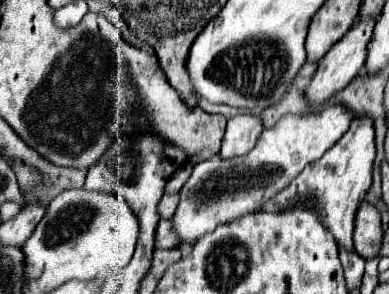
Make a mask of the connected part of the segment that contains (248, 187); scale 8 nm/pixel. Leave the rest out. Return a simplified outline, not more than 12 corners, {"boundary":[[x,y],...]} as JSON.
{"boundary":[[284,116],[256,146],[194,166],[172,232],[182,248],[262,210],[350,126]]}

